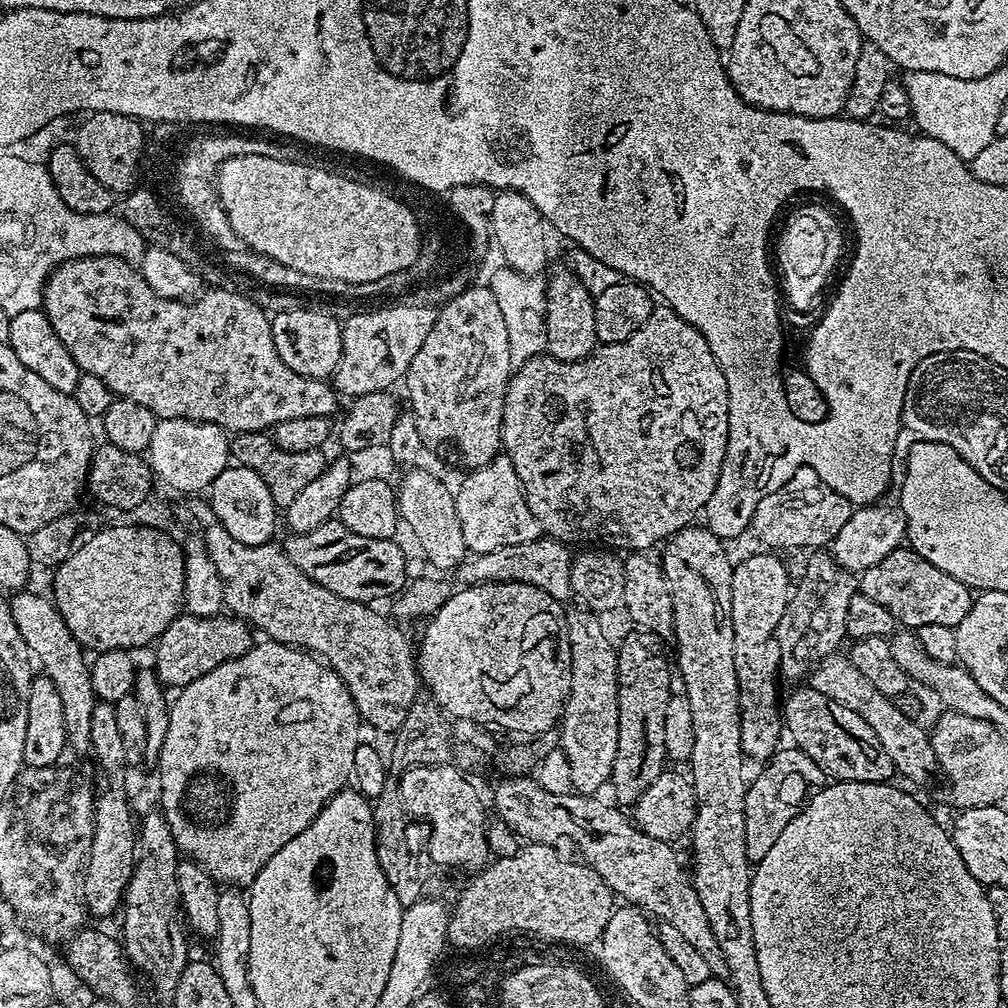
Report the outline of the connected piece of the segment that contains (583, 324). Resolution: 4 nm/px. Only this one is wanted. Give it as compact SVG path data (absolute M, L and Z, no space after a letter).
M571 267L551 269L552 277L548 280L548 293L545 291L542 296L542 315L544 317L544 346L547 355L558 358L564 362L574 362L586 358L598 346L596 331L594 330L594 306L596 301L584 289L584 283L576 277Z

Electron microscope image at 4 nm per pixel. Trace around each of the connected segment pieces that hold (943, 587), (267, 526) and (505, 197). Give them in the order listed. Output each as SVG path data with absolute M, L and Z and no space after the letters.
M901 546L869 569L859 573L859 595L879 602L894 614L897 625L908 630L922 626L950 626L956 628L970 612L974 599L973 589L967 588L954 574L946 574L946 570L938 570L934 562L926 562L911 547Z
M229 466L214 478L211 488L207 489L206 499L212 505L214 514L222 526L238 542L246 542L246 546L258 546L269 543L276 532L276 516L278 520L278 505L266 490L266 482L254 474L254 470L241 468L239 466Z
M507 190L496 192L494 210L490 210L490 236L504 255L503 263L523 276L539 277L540 271L553 263L551 260L555 258L560 244L562 245L560 233L542 215L538 206L534 206L534 202L526 198L526 194Z

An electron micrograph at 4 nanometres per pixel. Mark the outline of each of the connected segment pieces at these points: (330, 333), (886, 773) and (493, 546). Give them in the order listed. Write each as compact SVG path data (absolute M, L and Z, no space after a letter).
M315 306L298 310L282 310L271 317L272 337L278 358L306 378L328 380L342 358L342 324L331 311L319 312Z
M808 684L798 687L782 704L782 720L793 745L809 756L827 779L842 781L866 781L871 784L891 781L896 774L893 760L882 750L882 744L874 728L855 714L821 694Z
M497 454L489 464L471 469L467 475L460 521L469 553L486 554L490 550L498 550L498 546L518 546L518 542L541 539L540 523L534 514L530 514L522 482L508 456Z

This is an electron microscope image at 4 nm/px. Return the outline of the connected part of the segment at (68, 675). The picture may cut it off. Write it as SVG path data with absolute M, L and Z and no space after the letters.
M16 590L11 593L8 605L14 618L14 626L18 626L18 634L22 634L22 642L26 642L29 653L35 663L42 667L43 675L54 682L58 695L62 697L62 710L66 718L66 734L71 751L87 753L92 747L90 742L90 714L94 710L97 699L92 685L92 670L89 661L84 661L85 649L70 634L70 626L56 609L55 603L47 595L39 596L29 590Z

